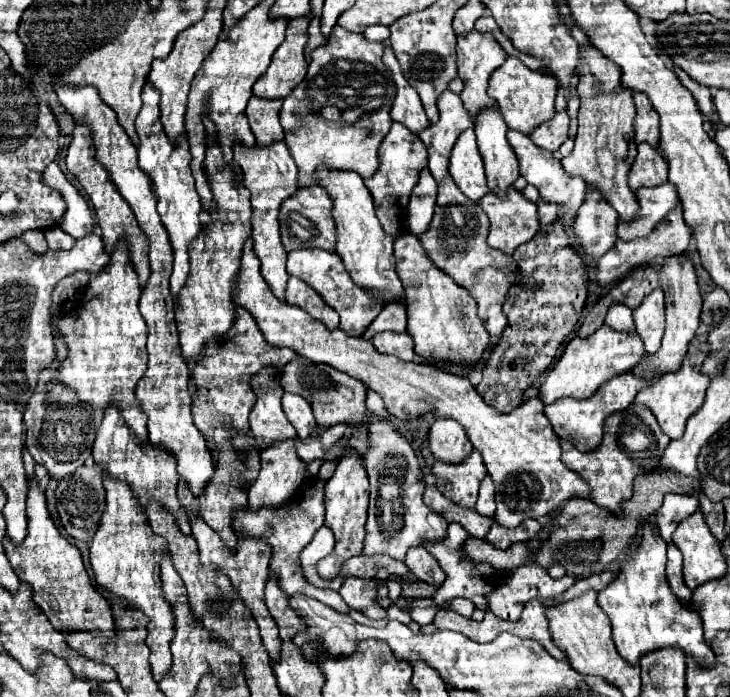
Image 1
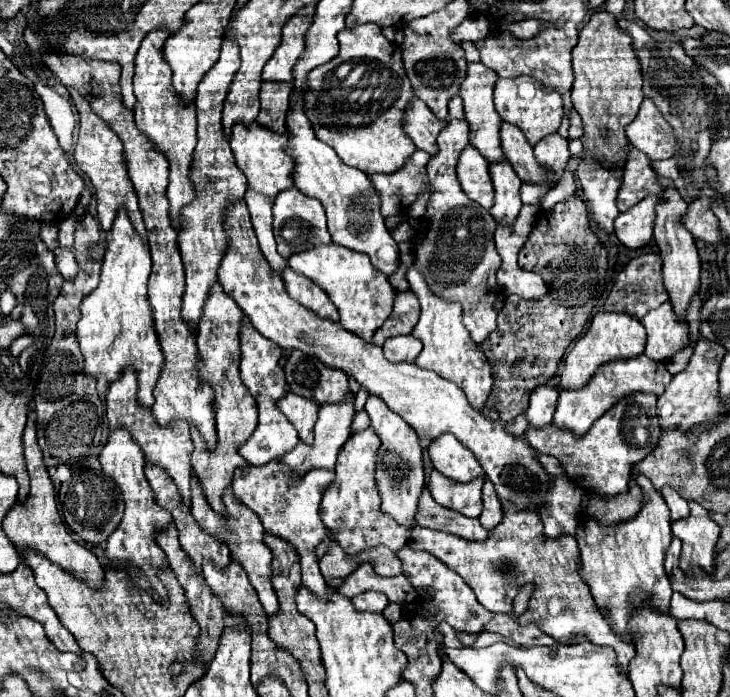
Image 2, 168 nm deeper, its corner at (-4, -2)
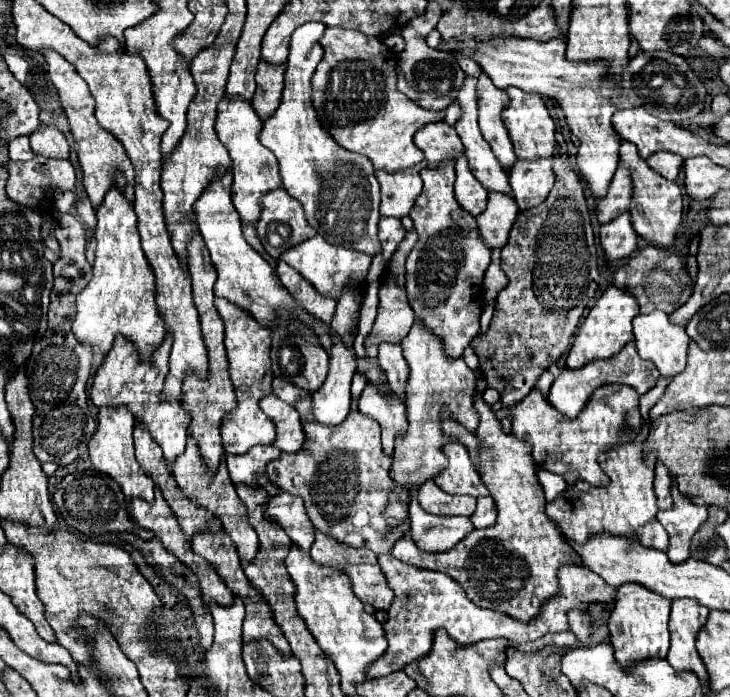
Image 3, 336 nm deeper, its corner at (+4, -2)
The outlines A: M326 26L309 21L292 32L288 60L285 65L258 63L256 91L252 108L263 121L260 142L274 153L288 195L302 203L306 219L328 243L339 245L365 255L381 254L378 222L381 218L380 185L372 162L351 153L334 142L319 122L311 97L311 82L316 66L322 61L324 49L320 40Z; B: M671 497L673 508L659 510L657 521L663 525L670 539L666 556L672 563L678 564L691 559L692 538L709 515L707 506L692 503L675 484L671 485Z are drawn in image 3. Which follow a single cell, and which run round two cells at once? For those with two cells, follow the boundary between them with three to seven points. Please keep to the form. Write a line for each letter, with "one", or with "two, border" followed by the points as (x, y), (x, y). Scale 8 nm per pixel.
A: two, border (285, 65), (280, 103), (273, 113), (263, 121)
B: one

